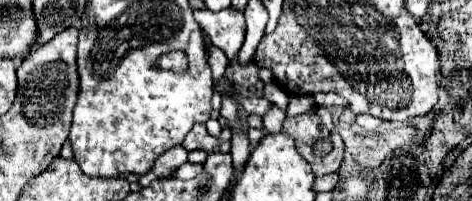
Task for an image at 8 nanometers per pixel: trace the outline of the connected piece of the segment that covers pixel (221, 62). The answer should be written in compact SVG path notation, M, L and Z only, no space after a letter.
M211 46L208 63L211 67L213 80L216 82L225 73L228 59L221 49Z

